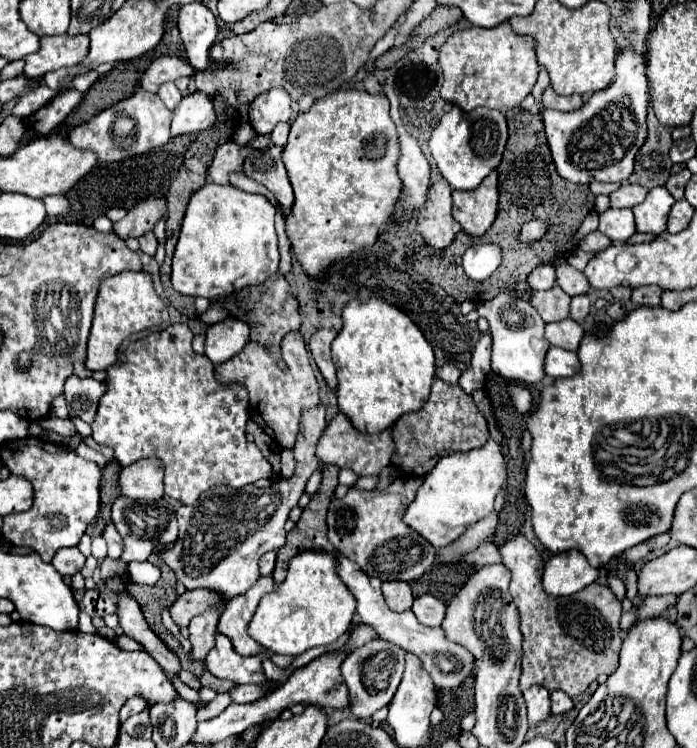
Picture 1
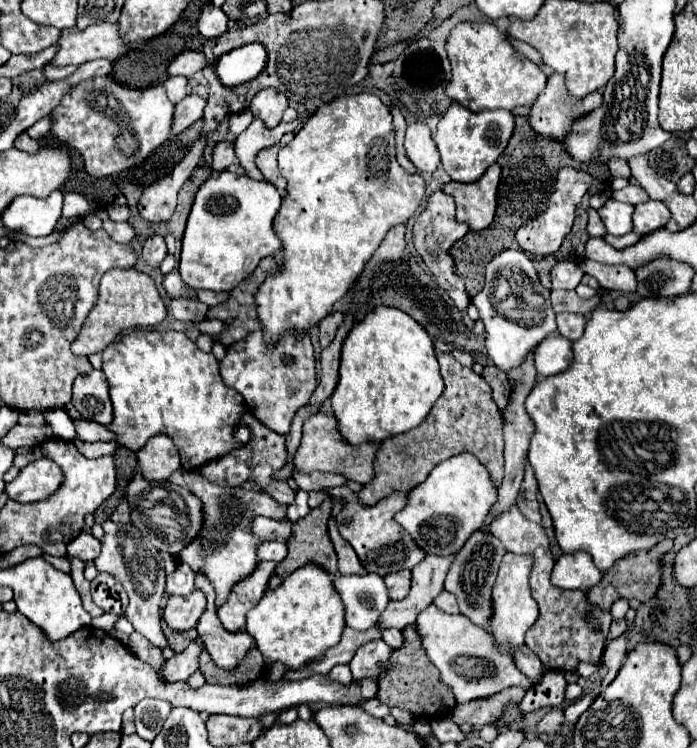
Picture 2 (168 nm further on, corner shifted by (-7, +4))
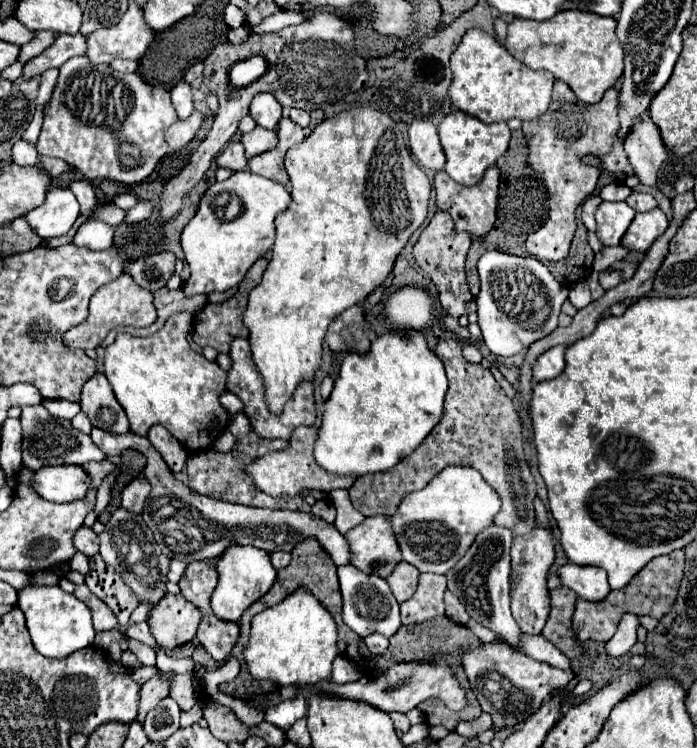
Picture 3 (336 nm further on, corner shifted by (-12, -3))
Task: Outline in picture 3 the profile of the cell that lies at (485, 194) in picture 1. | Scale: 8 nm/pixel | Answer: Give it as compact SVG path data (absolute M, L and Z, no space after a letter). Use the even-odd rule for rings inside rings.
M492 166L476 186L464 186L454 182L444 170L438 170L434 176L434 188L436 188L436 208L442 212L448 212L454 220L454 228L460 232L468 232L472 236L484 236L492 230L496 220L496 202L498 202L498 168Z

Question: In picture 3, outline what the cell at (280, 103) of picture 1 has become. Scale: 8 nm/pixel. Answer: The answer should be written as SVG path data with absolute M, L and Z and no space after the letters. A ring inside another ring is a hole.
M258 94L250 104L250 116L256 120L258 126L266 130L274 130L282 118L282 106L272 94Z

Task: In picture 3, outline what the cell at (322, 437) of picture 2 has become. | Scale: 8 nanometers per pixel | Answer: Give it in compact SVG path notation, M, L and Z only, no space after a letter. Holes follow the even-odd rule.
M300 426L292 432L290 442L284 450L268 452L260 458L256 458L252 464L244 466L244 472L256 482L256 488L270 496L298 496L306 490L320 490L320 492L332 492L336 488L350 488L354 484L354 476L336 476L324 472L312 456L312 448L318 436L316 426Z

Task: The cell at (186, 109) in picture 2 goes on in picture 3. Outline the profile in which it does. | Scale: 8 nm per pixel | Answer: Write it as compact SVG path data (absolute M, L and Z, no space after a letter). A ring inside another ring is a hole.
M196 110L190 118L174 122L174 124L168 128L168 132L166 132L166 142L168 142L168 146L170 146L172 150L184 148L184 146L196 136L200 124L202 124L202 114L200 114L198 110Z

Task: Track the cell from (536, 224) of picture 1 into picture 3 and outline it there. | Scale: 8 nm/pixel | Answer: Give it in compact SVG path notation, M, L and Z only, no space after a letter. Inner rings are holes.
M556 82L546 114L542 114L538 120L522 122L522 132L530 140L526 162L544 180L546 192L550 196L544 224L526 238L526 250L542 262L562 260L568 254L576 230L574 210L594 192L600 168L608 172L628 172L626 176L632 176L632 170L628 170L626 152L618 138L618 94L620 92L616 88L610 88L600 102L584 104L576 98L568 84ZM586 154L594 154L600 160L600 168L584 164L582 156Z

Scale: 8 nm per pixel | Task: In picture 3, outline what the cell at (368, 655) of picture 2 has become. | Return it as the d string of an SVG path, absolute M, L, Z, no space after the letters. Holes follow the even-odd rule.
M370 634L364 638L364 642L372 654L384 654L388 648L388 638L380 636L380 634Z

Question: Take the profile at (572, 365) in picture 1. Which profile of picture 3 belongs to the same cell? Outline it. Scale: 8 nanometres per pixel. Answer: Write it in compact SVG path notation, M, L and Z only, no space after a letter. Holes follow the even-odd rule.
M554 346L536 358L536 364L532 366L532 380L534 382L552 380L562 370L564 370L564 346Z

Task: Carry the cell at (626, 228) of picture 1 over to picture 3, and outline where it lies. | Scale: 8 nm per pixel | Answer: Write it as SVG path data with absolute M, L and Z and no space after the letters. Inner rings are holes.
M602 202L596 210L596 236L604 246L618 246L634 216L626 202Z

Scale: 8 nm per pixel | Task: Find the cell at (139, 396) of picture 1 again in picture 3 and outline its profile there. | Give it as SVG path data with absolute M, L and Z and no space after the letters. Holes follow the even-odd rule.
M182 310L172 314L162 330L148 338L118 332L114 344L104 352L104 374L126 410L134 434L146 436L152 424L162 424L194 454L212 446L214 438L224 430L228 414L218 400L226 390L226 372L216 362L192 350L190 342L184 338L190 326L192 314ZM202 432L208 436L202 436Z

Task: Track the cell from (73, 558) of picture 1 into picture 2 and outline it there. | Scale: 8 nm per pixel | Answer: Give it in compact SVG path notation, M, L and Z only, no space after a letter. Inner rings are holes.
M81 533L79 537L75 537L75 541L71 541L71 545L67 545L67 555L77 557L85 563L95 561L99 557L99 551L101 551L101 543L89 533Z

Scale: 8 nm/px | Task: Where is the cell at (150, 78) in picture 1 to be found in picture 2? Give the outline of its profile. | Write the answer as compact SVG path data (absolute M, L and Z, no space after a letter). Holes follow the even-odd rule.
M183 51L179 57L175 57L175 61L171 61L171 65L167 67L167 75L193 77L193 75L199 73L203 67L207 67L207 59L203 57L203 53Z

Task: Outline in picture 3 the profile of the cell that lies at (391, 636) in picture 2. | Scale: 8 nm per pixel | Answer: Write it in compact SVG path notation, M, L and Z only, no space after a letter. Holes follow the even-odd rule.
M352 564L338 566L338 580L340 580L342 600L344 600L342 618L348 628L352 628L362 638L366 638L368 634L374 634L374 632L384 634L386 638L396 634L396 630L400 628L400 610L398 610L398 602L390 590L390 586L386 584L386 580L382 580L380 576L364 574L358 568L354 568Z

